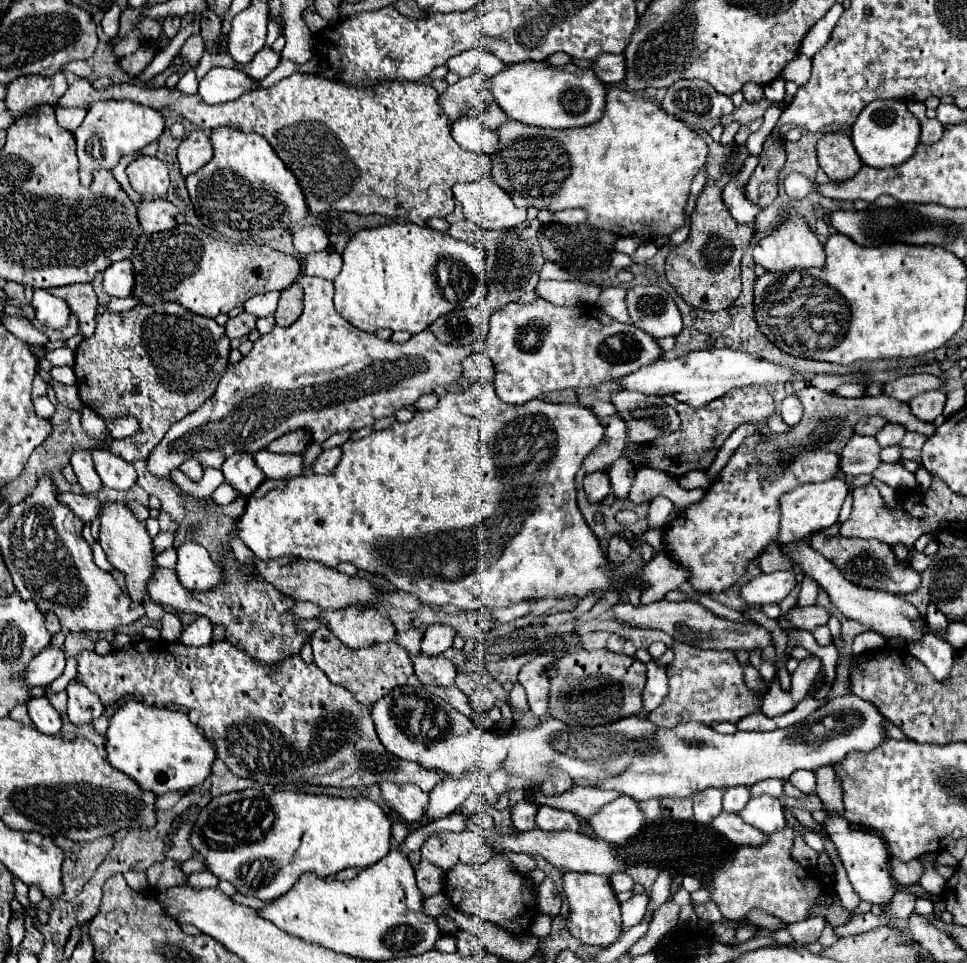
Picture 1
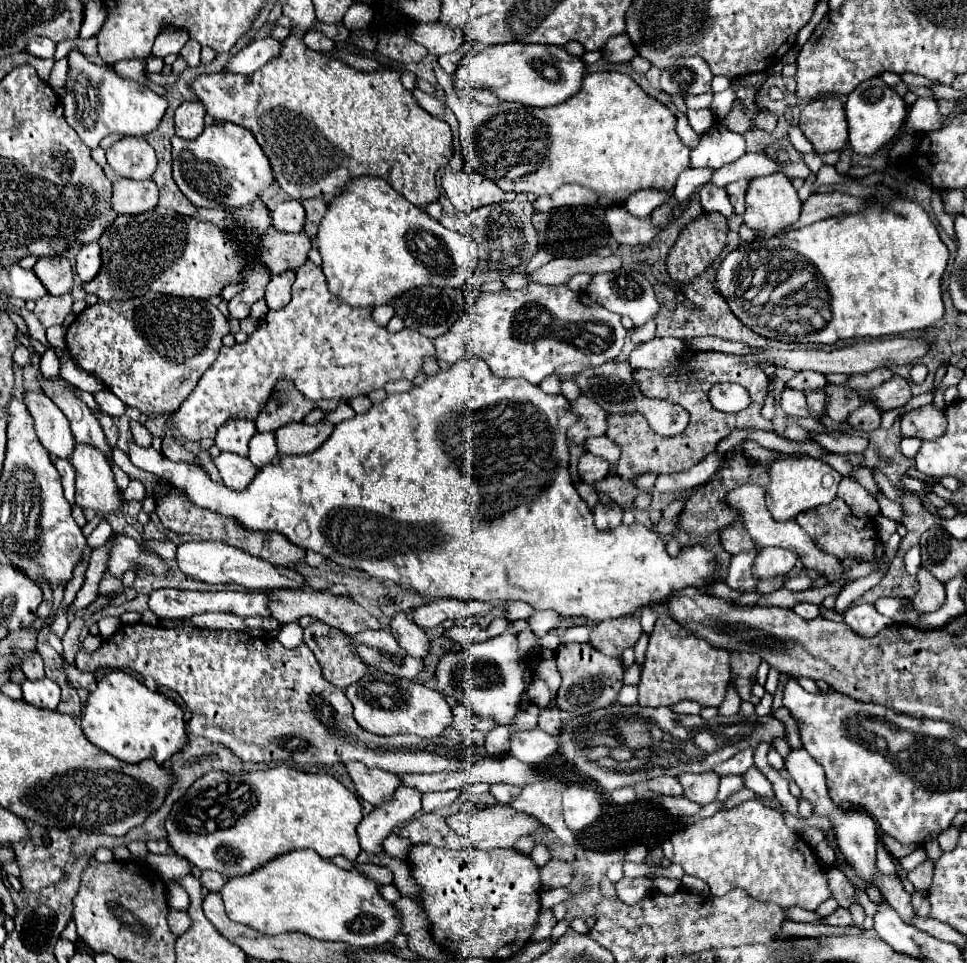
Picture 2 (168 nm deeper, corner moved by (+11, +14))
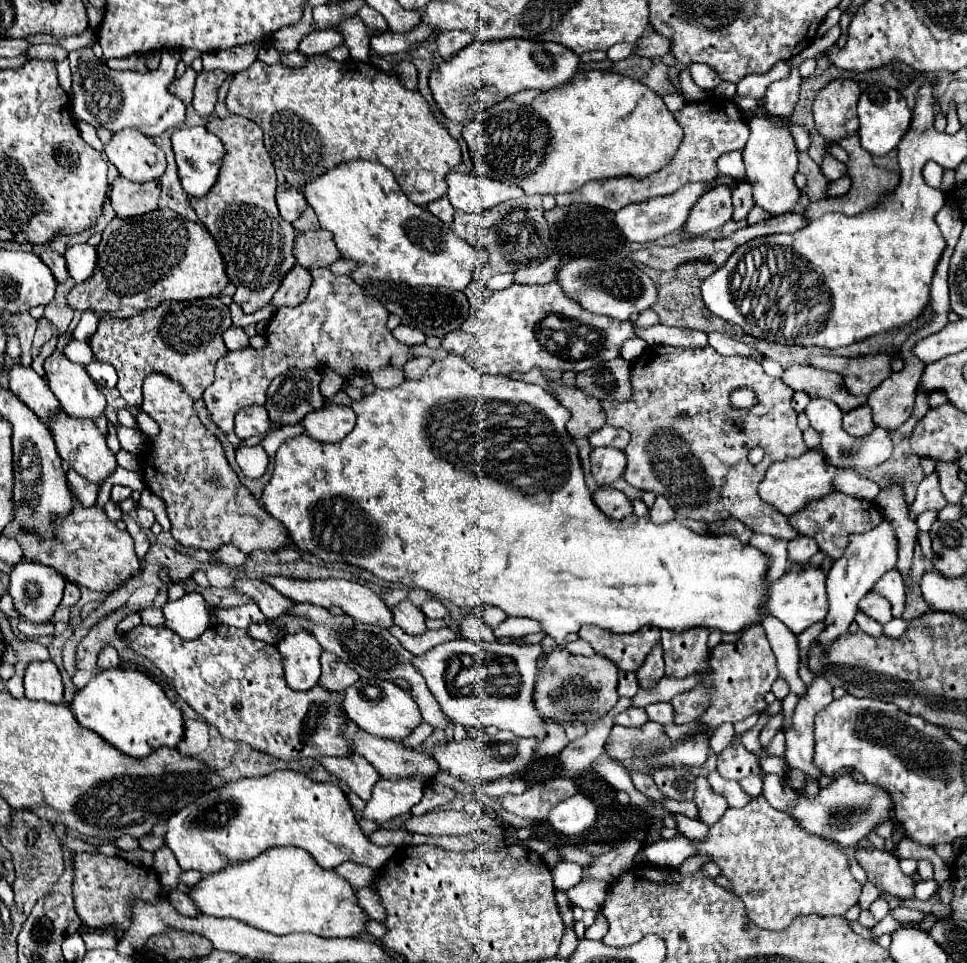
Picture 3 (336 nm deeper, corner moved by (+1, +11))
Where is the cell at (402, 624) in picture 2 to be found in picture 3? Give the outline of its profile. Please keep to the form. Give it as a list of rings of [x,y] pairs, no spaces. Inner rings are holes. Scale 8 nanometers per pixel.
[[[409,599],[405,601],[399,601],[393,609],[393,617],[395,617],[395,623],[403,629],[407,629],[407,633],[411,635],[421,635],[427,627],[425,627],[425,615],[419,607],[415,607]]]

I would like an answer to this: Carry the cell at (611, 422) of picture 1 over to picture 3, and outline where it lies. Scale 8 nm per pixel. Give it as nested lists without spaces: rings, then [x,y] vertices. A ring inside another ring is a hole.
[[[547,379],[549,381],[549,393],[561,401],[565,409],[569,409],[571,419],[567,421],[567,433],[577,437],[589,437],[595,429],[601,429],[605,425],[605,413],[601,411],[601,403],[583,393],[575,385],[567,385],[561,379]]]

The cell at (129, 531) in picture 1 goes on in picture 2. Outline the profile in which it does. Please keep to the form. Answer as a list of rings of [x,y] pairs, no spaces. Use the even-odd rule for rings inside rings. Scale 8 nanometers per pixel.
[[[77,444],[69,462],[77,470],[75,502],[83,510],[93,508],[103,520],[109,520],[111,514],[119,514],[123,510],[123,500],[119,496],[111,466],[97,448]]]

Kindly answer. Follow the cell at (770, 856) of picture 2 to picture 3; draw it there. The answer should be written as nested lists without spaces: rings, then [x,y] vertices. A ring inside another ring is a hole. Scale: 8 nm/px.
[[[765,797],[749,801],[741,809],[727,809],[725,815],[711,825],[709,837],[705,841],[693,839],[693,843],[697,845],[699,855],[711,855],[713,861],[723,869],[723,875],[731,879],[735,895],[745,903],[747,917],[761,929],[783,931],[799,915],[845,915],[853,905],[859,903],[861,885],[849,871],[847,855],[835,845],[801,831],[787,813],[773,809]]]

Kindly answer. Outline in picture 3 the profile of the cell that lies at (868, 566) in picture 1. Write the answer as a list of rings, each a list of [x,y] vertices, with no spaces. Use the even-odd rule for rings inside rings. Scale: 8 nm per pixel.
[[[835,491],[835,493],[829,493],[827,497],[821,497],[821,501],[811,501],[809,507],[805,507],[799,513],[793,513],[793,517],[787,517],[787,519],[789,519],[789,525],[797,533],[805,533],[805,535],[815,537],[815,541],[819,543],[819,549],[823,549],[831,559],[835,559],[845,551],[851,535],[865,533],[871,527],[877,527],[883,521],[883,515],[873,501],[849,497],[845,493]]]

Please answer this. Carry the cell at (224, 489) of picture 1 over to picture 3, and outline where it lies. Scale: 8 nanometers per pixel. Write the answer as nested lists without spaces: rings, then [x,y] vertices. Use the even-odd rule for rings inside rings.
[[[243,445],[243,447],[237,449],[237,463],[247,477],[259,479],[267,469],[269,457],[267,457],[267,453],[261,445],[255,445],[255,447]]]

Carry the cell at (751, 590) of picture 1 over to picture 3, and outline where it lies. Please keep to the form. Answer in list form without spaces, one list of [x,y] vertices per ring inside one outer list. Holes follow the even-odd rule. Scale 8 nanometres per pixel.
[[[799,535],[793,541],[789,541],[789,561],[795,561],[795,563],[809,561],[817,551],[819,551],[819,547],[813,537]]]

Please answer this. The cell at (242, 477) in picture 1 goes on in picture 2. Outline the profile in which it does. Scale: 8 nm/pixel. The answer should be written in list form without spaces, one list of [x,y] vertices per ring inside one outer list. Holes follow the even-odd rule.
[[[231,420],[215,436],[215,446],[221,452],[231,452],[231,454],[241,454],[247,456],[249,452],[249,440],[257,434],[255,424],[249,420]]]

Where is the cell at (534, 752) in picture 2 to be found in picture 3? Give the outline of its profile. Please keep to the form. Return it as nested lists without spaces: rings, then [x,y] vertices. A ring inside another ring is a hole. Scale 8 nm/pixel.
[[[453,639],[417,655],[413,665],[427,681],[443,713],[463,727],[497,727],[521,737],[545,739],[545,723],[533,705],[533,685],[541,645],[497,643],[497,651],[483,651],[475,641]]]

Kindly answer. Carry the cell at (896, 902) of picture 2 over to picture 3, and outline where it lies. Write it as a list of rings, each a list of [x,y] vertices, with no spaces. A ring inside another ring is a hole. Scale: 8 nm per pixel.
[[[857,849],[855,859],[867,873],[869,883],[873,883],[879,891],[897,895],[901,899],[913,897],[915,885],[911,877],[899,869],[899,859],[893,853],[879,851],[879,849],[873,849],[873,851]]]

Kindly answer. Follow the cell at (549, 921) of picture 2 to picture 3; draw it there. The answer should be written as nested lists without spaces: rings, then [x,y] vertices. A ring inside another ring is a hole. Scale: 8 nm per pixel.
[[[557,891],[555,897],[557,897],[557,905],[559,905],[559,911],[561,911],[561,917],[563,917],[565,925],[571,925],[573,923],[573,911],[571,911],[571,901],[569,901],[567,893]]]

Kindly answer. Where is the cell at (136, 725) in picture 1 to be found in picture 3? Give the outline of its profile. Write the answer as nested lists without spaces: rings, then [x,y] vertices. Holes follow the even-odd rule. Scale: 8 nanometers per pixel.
[[[105,669],[79,689],[71,701],[79,725],[95,731],[107,743],[131,757],[147,757],[157,747],[177,747],[183,737],[181,711],[167,699],[161,685],[137,669]]]

